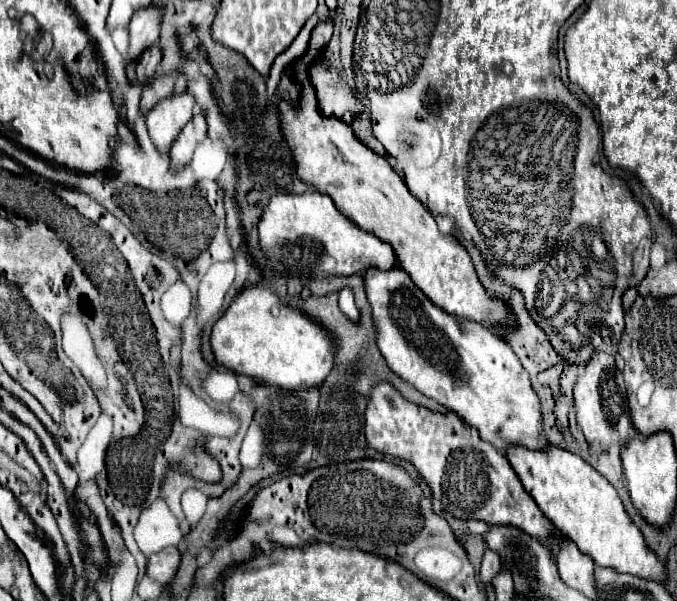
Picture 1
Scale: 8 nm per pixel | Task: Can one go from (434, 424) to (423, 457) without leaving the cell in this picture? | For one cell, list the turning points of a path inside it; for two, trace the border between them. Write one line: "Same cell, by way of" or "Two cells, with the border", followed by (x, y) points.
Same cell, by way of (426, 441)

